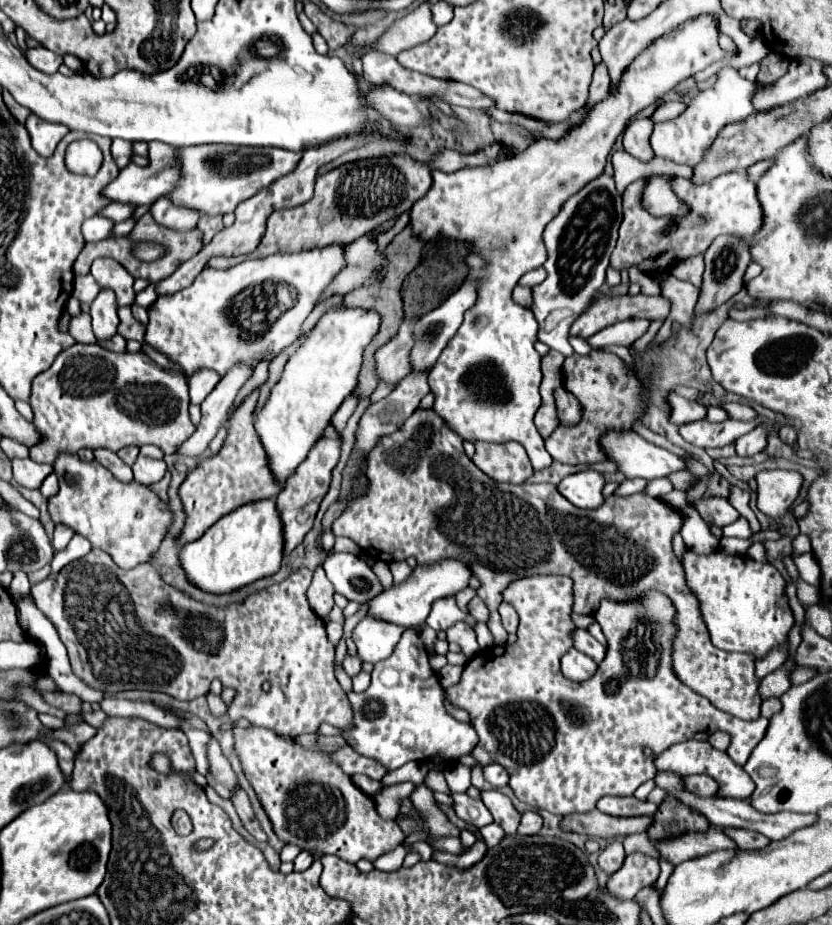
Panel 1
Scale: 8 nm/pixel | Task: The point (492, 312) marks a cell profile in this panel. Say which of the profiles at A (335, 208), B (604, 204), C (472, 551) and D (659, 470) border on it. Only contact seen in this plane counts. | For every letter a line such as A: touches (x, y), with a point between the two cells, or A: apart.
A: touches (425, 192)
B: touches (556, 214)
C: touches (448, 424)
D: apart

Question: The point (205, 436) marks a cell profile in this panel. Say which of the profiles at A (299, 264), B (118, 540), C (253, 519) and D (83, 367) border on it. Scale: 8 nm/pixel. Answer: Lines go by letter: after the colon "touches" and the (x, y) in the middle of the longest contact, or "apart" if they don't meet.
A: touches (235, 364)
B: apart
C: apart
D: touches (184, 441)

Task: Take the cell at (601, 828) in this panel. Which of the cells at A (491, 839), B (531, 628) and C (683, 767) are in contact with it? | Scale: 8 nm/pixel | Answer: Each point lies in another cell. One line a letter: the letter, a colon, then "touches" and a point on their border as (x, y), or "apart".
A: apart
B: touches (581, 812)
C: apart

